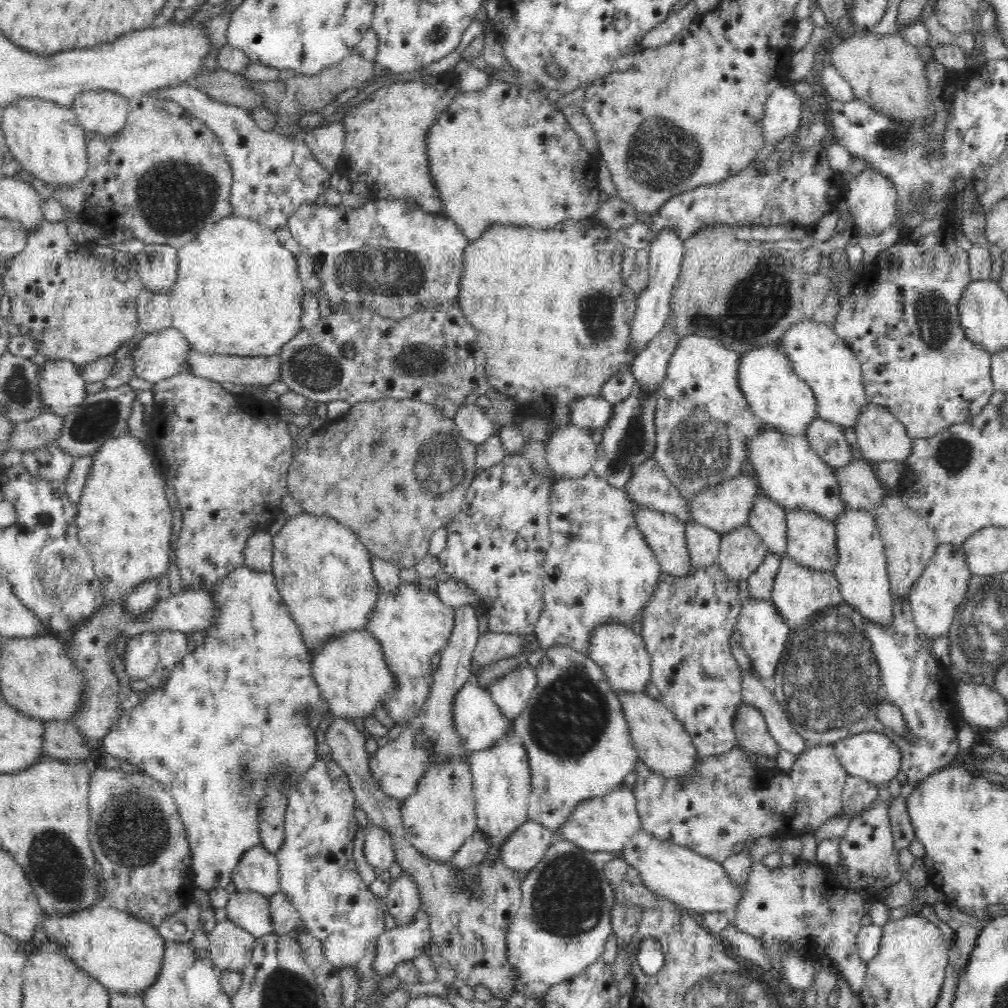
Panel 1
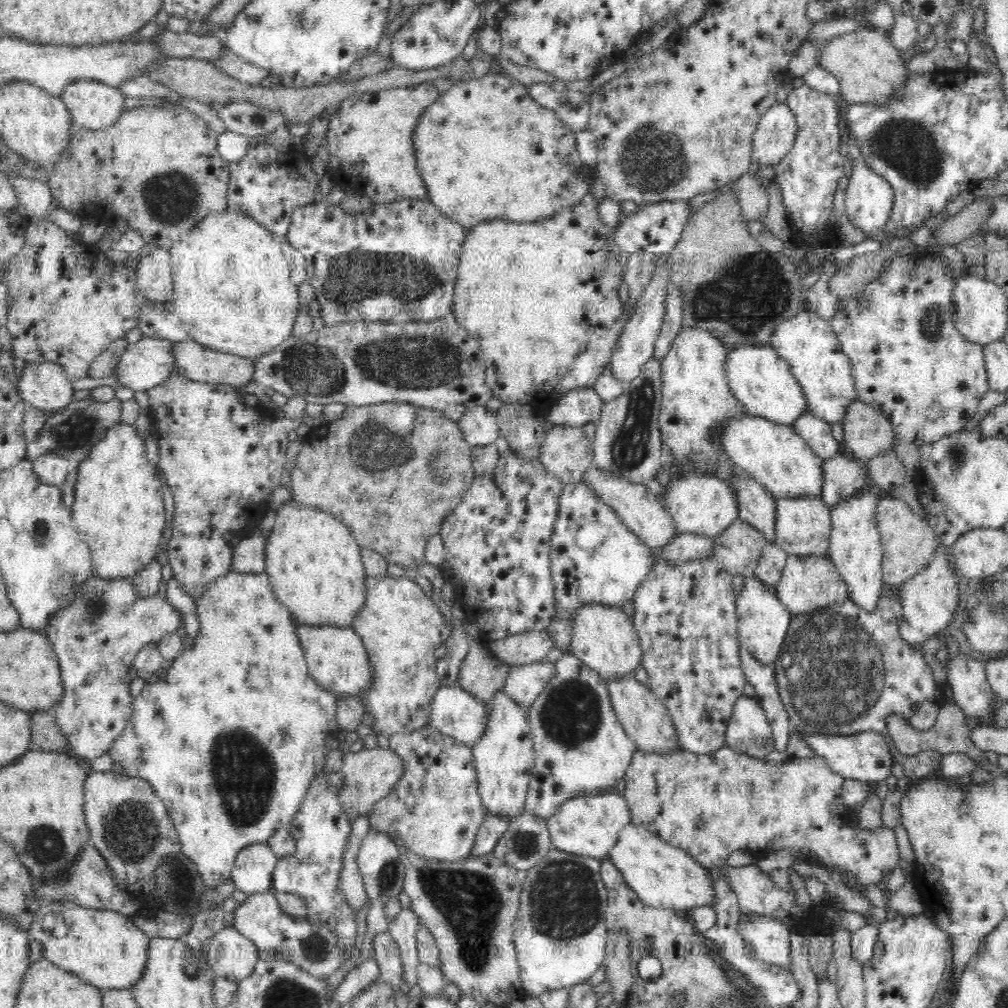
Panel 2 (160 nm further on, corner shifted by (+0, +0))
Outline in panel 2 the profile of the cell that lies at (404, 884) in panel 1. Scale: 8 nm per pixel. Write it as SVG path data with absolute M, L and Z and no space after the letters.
M401 909L396 920L390 920L388 924L387 933L396 941L403 964L404 976L402 976L401 986L404 991L417 984L416 968L420 962L416 931L419 924L419 916L414 911L406 909Z

